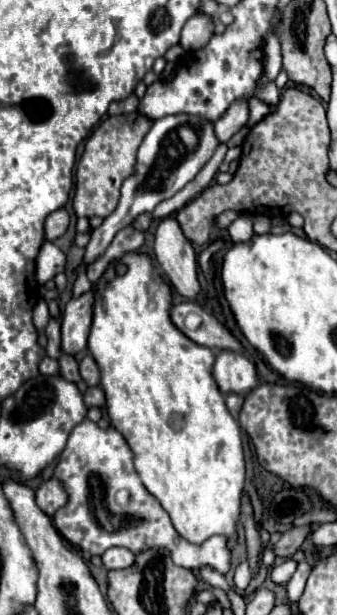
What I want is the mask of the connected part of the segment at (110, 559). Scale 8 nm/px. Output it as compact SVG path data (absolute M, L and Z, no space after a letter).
M123 547L107 549L101 555L101 559L103 559L105 569L125 569L125 567L131 567L131 563L135 563L135 555Z

